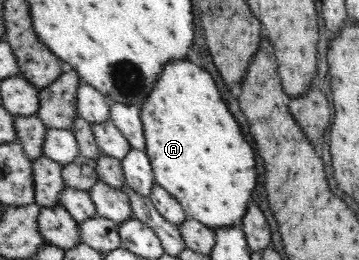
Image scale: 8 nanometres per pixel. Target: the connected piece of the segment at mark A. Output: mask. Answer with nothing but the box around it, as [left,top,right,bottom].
[140,58,258,231]

